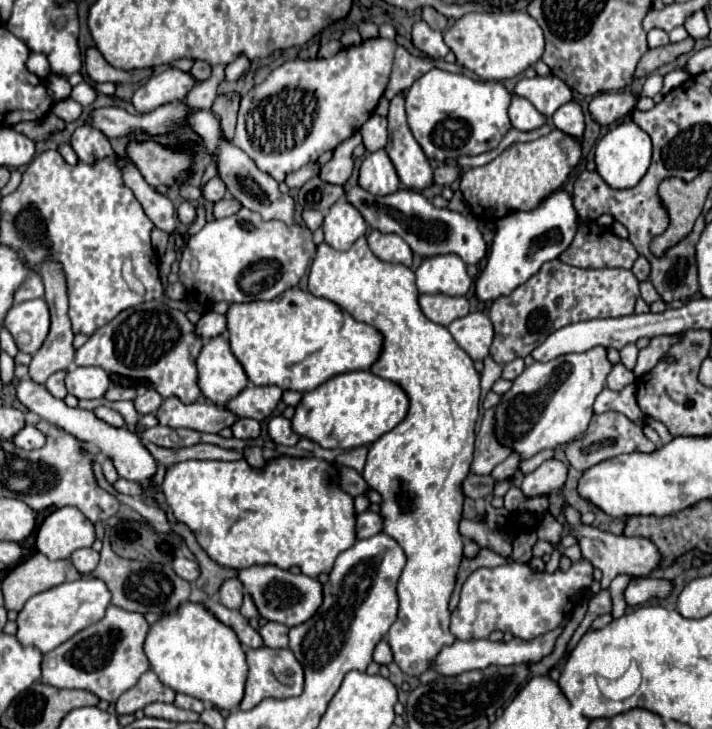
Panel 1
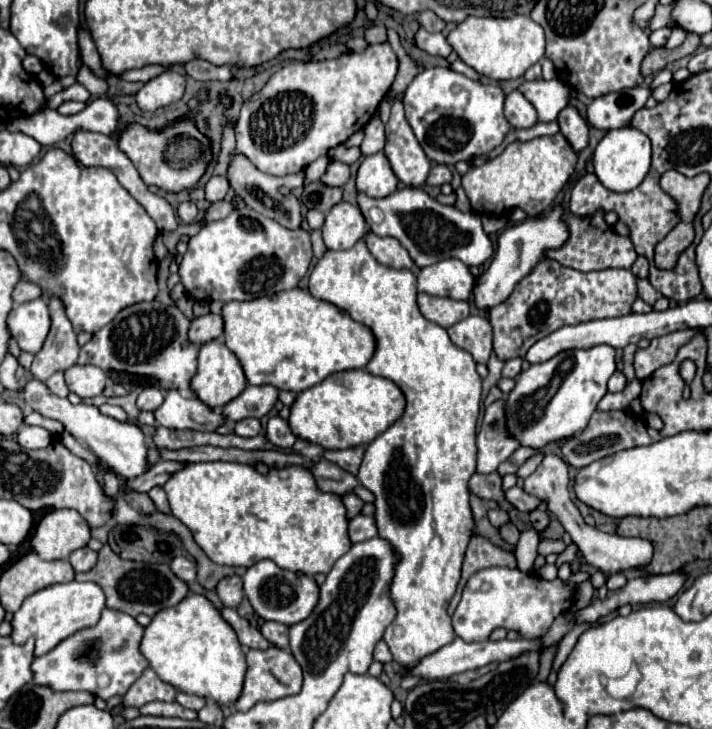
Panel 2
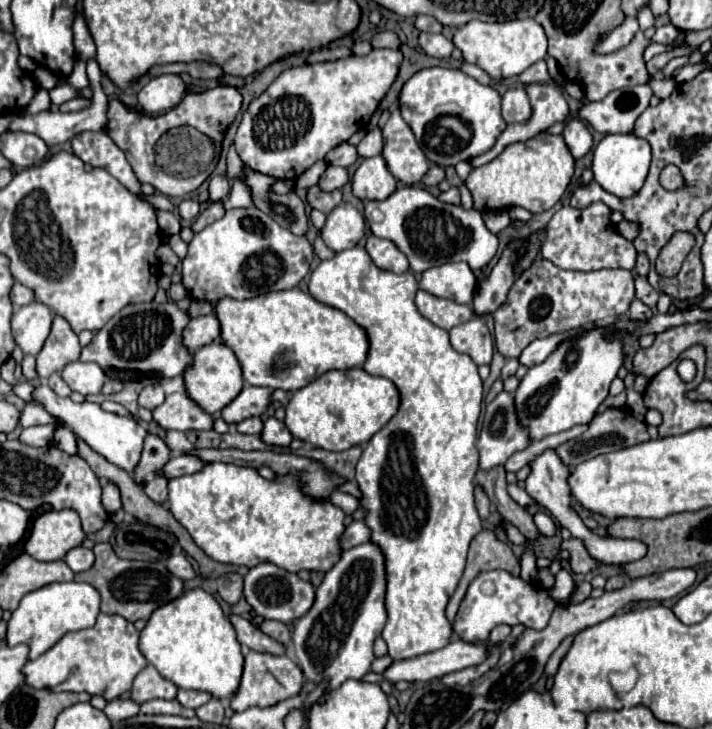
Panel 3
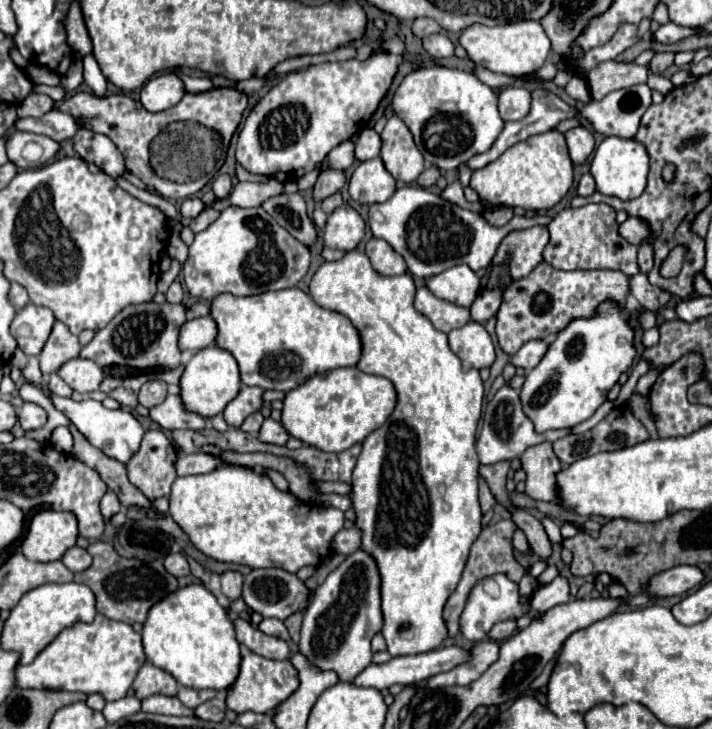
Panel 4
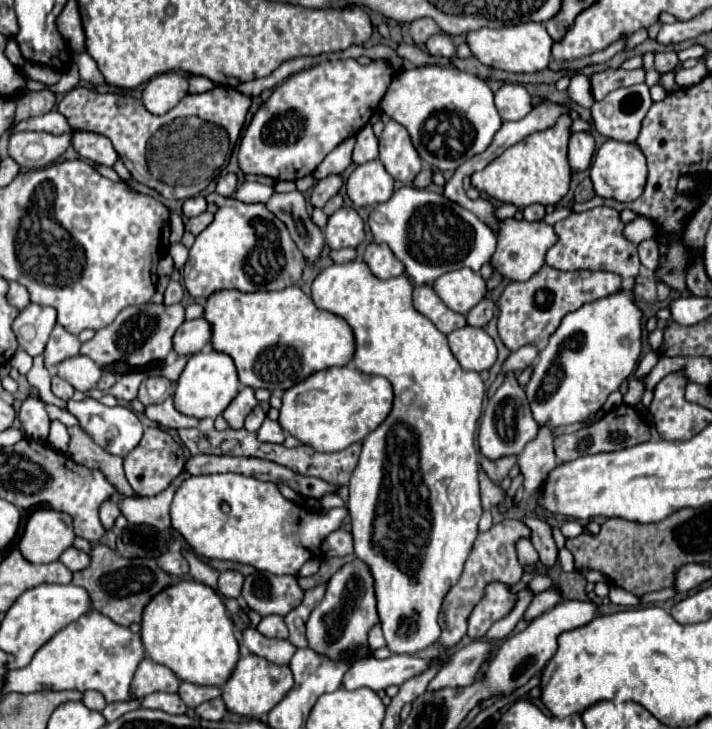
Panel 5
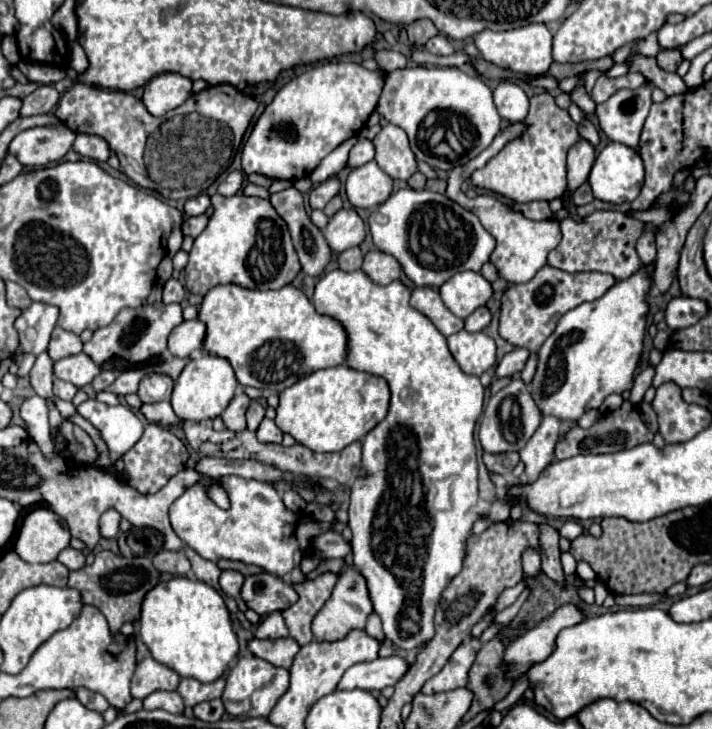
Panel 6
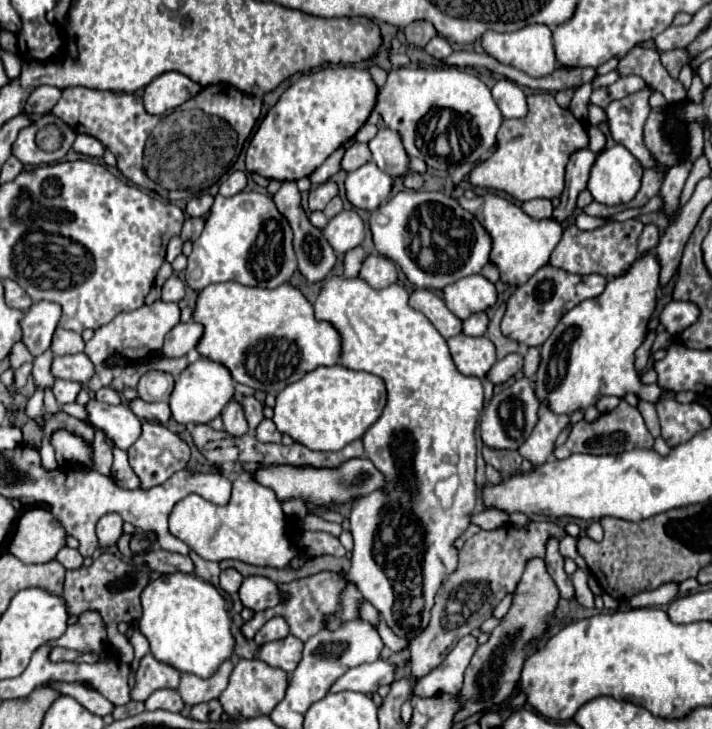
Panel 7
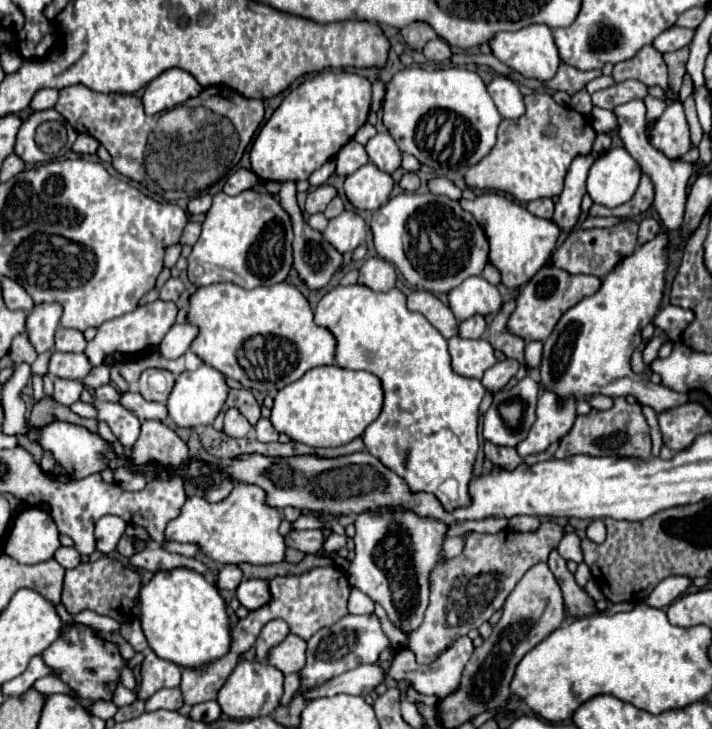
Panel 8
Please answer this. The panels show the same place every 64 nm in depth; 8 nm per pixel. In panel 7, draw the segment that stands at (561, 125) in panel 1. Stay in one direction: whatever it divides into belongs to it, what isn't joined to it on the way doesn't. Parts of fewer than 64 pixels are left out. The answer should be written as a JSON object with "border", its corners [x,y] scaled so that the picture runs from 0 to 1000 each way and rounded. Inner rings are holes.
{"border":[[[826,203],[812,206],[801,214],[801,222],[795,228],[795,255],[792,255],[792,263],[787,269],[784,285],[778,285],[778,299],[781,302],[792,305],[806,294],[812,266],[823,258],[826,239],[829,239],[829,230],[831,230],[834,219],[837,219],[837,211]]]}

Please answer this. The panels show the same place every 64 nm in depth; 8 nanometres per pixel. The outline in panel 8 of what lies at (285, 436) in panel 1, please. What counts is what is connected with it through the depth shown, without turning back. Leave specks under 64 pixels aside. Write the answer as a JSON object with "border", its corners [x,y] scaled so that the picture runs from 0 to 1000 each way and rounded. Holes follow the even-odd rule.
{"border":[[[365,573],[362,582],[357,584],[357,590],[360,590],[360,601],[365,606],[388,606],[390,604],[390,593],[379,582],[379,576],[374,576],[374,573]]]}

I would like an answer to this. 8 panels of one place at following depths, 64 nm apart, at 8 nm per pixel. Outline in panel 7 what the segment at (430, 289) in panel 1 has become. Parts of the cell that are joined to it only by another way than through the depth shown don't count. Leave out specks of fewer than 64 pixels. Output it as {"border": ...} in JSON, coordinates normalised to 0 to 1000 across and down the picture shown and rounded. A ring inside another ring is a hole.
{"border":[[[677,376],[654,379],[652,384],[643,384],[640,390],[624,395],[624,414],[646,439],[654,439],[669,428],[683,428],[697,417],[697,412],[697,392]]]}

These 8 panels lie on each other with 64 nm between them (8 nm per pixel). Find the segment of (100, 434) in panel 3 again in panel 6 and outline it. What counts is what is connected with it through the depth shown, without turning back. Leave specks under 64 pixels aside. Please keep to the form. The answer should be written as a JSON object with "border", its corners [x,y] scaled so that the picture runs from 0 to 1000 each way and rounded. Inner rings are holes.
{"border":[[[121,549],[107,562],[112,571],[126,576],[143,593],[143,601],[152,609],[157,623],[171,626],[199,598],[199,590],[202,590],[199,579],[174,554],[152,557],[138,549]]]}

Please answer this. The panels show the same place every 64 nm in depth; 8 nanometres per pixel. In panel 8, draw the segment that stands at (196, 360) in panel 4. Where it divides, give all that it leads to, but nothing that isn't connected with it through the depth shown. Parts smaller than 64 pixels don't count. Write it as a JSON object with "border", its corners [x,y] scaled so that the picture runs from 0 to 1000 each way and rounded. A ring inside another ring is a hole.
{"border":[[[284,499],[278,508],[270,508],[270,510],[256,510],[247,519],[244,535],[242,535],[242,540],[236,546],[236,554],[233,554],[236,571],[253,587],[292,584],[292,582],[301,579],[301,573],[312,562],[312,557],[317,551],[317,543],[320,543],[320,535],[323,532],[317,529],[315,516],[306,508],[301,508],[298,502],[292,502],[292,499]]]}

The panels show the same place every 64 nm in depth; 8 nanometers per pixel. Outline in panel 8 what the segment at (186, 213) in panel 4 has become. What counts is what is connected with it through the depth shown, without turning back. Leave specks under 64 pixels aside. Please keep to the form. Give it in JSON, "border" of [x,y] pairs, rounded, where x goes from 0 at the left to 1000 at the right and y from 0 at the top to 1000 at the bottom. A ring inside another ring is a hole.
{"border":[[[284,266],[284,269],[270,272],[264,277],[264,291],[267,294],[287,294],[287,291],[292,291],[295,283],[298,283],[298,269],[295,266]]]}

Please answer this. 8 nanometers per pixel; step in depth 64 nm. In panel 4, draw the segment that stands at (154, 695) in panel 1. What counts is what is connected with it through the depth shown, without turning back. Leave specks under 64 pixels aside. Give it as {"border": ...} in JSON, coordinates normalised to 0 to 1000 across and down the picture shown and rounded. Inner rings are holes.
{"border":[[[205,908],[205,911],[194,919],[185,944],[188,944],[188,955],[191,955],[194,960],[202,960],[202,957],[208,957],[208,955],[213,955],[213,952],[244,955],[247,947],[250,947],[250,936],[247,936],[244,927],[236,925],[233,919],[222,916],[222,914],[211,911],[211,908]]]}

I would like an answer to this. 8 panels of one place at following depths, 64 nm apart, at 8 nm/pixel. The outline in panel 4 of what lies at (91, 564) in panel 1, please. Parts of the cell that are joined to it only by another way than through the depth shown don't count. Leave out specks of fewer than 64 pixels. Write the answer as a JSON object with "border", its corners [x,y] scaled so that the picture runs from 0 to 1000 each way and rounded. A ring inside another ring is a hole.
{"border":[[[101,749],[98,754],[93,754],[93,760],[87,763],[87,771],[96,782],[101,785],[115,785],[121,782],[126,774],[129,774],[129,763],[118,754],[118,752],[110,752],[110,749]]]}

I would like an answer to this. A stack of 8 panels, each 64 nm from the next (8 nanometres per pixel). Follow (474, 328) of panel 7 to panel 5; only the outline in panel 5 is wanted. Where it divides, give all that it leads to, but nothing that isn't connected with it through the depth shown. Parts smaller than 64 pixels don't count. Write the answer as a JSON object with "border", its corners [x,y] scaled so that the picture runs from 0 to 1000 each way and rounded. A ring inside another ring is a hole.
{"border":[[[680,409],[674,417],[669,417],[669,420],[657,428],[657,433],[654,433],[657,447],[680,450],[680,447],[688,442],[691,431],[694,431],[694,417],[691,417],[685,409]]]}

